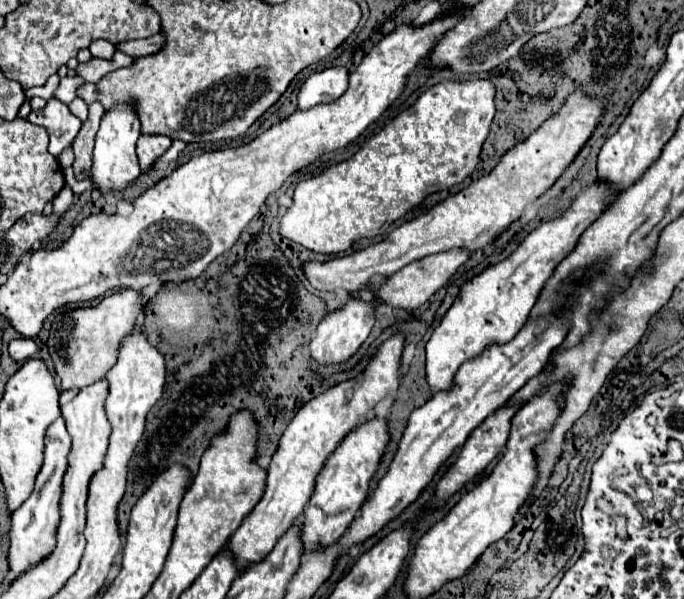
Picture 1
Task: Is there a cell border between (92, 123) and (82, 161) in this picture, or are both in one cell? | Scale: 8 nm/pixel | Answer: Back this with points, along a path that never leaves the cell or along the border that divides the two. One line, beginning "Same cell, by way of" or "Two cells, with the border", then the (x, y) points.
Same cell, by way of (88, 142)

